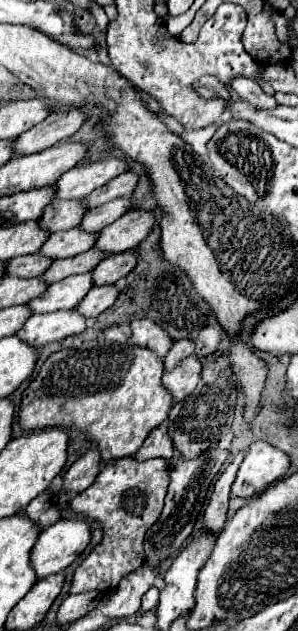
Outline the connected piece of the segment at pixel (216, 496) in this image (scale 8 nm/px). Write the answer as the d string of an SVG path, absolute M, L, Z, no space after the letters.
M239 452L233 462L227 466L227 470L219 476L219 480L215 482L215 490L211 494L211 502L203 514L203 532L209 534L219 534L225 526L227 520L227 504L229 504L229 490L231 484L235 480L235 474L239 470L239 464L243 462L243 452Z

